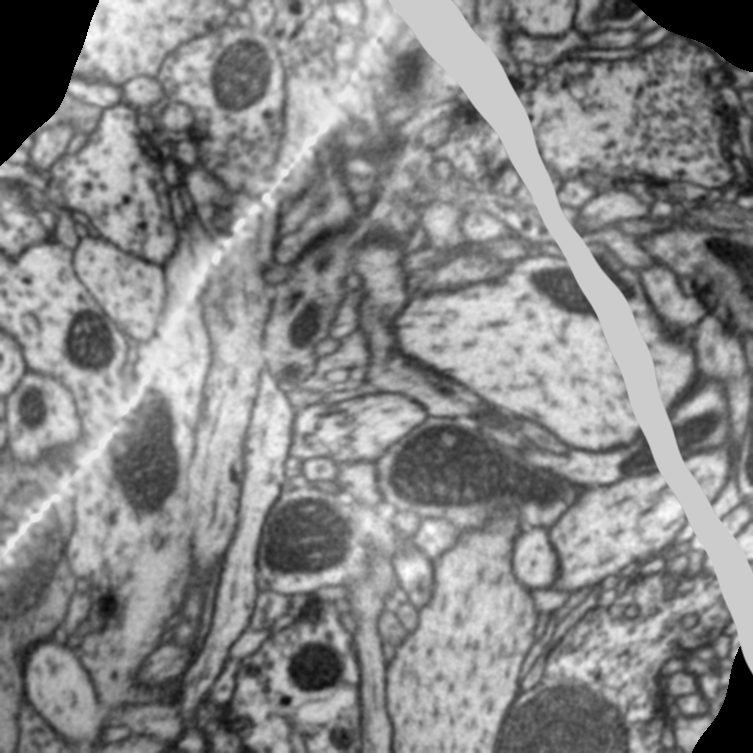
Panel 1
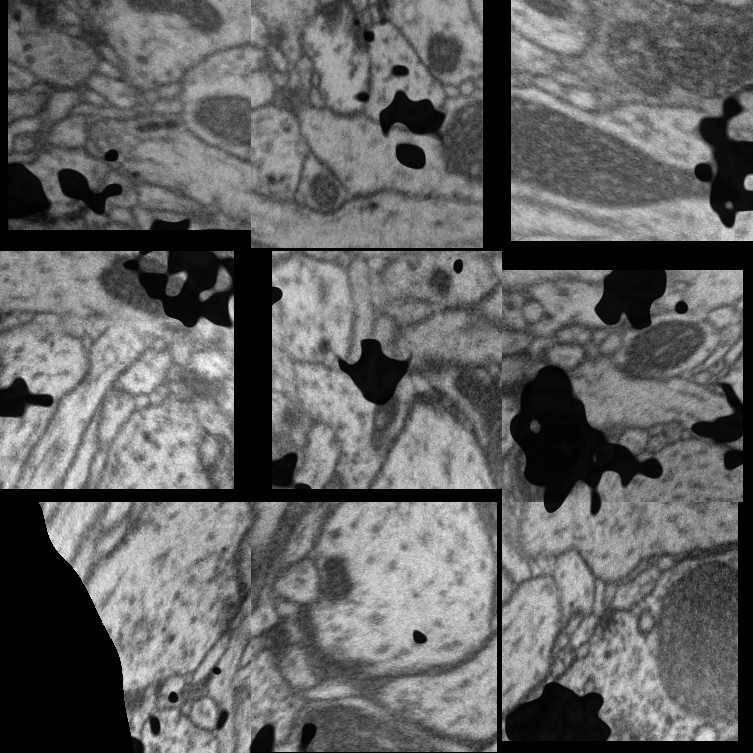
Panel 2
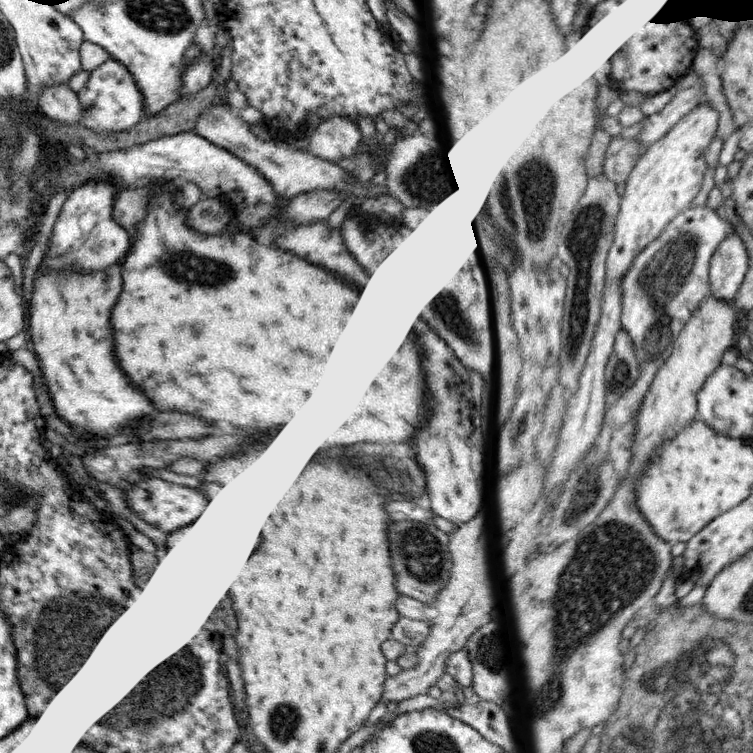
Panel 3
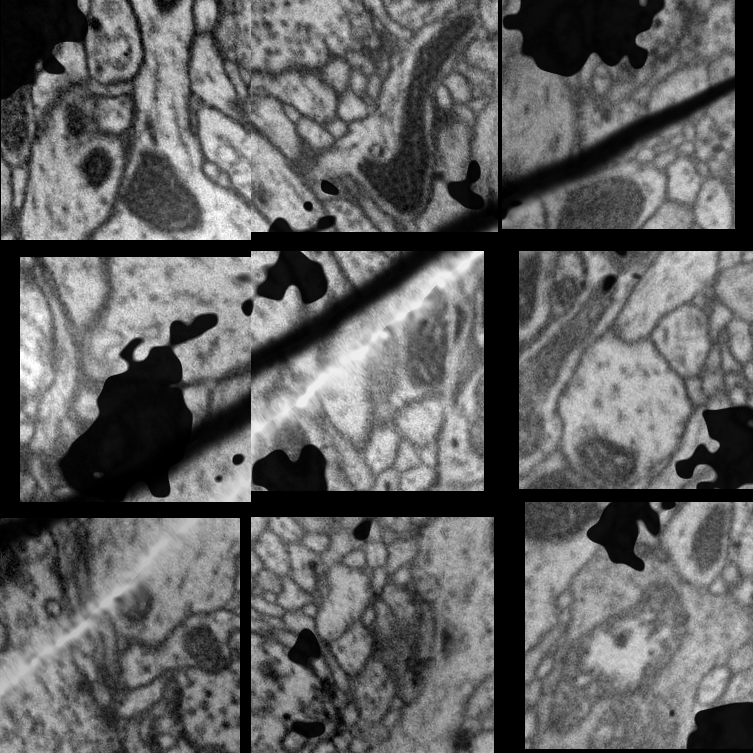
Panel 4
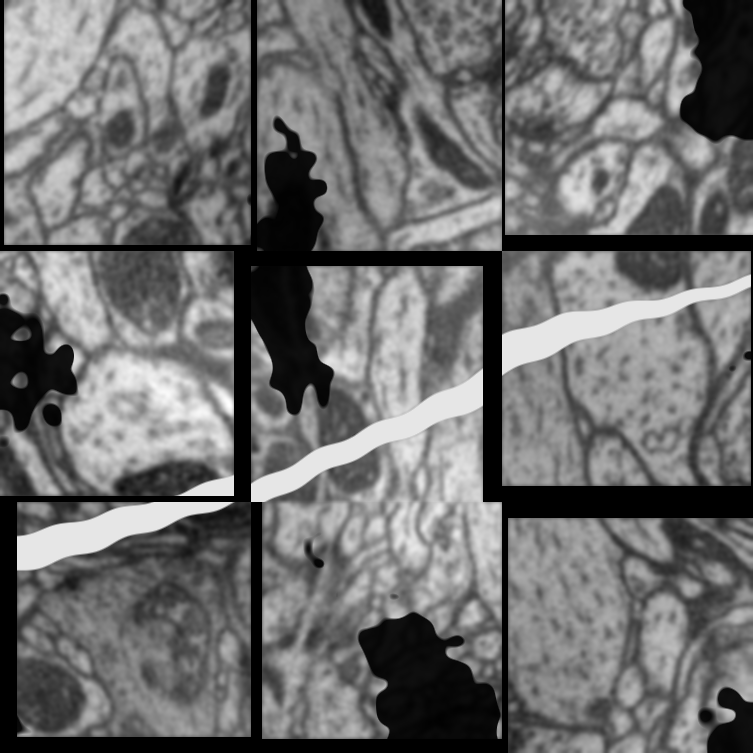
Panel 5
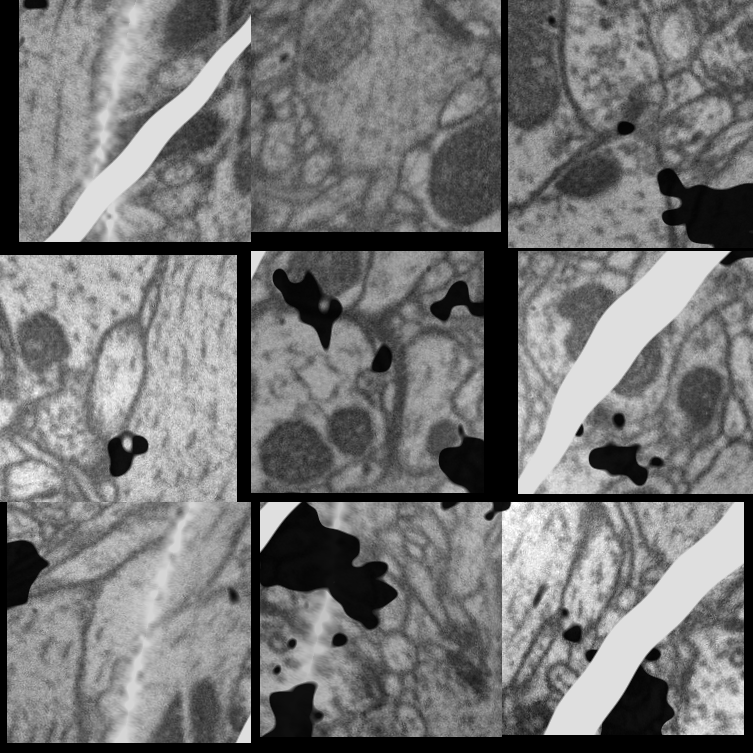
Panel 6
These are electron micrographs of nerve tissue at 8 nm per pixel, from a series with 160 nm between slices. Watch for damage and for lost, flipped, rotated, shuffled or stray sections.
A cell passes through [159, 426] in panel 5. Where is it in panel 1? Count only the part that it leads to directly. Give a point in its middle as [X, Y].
[127, 287]

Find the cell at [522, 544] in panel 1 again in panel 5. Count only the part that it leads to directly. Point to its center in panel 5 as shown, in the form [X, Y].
[642, 575]

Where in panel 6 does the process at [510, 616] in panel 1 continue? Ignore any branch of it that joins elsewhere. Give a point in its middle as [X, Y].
[213, 365]

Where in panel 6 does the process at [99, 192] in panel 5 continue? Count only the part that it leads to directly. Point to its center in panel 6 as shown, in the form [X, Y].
[736, 426]

